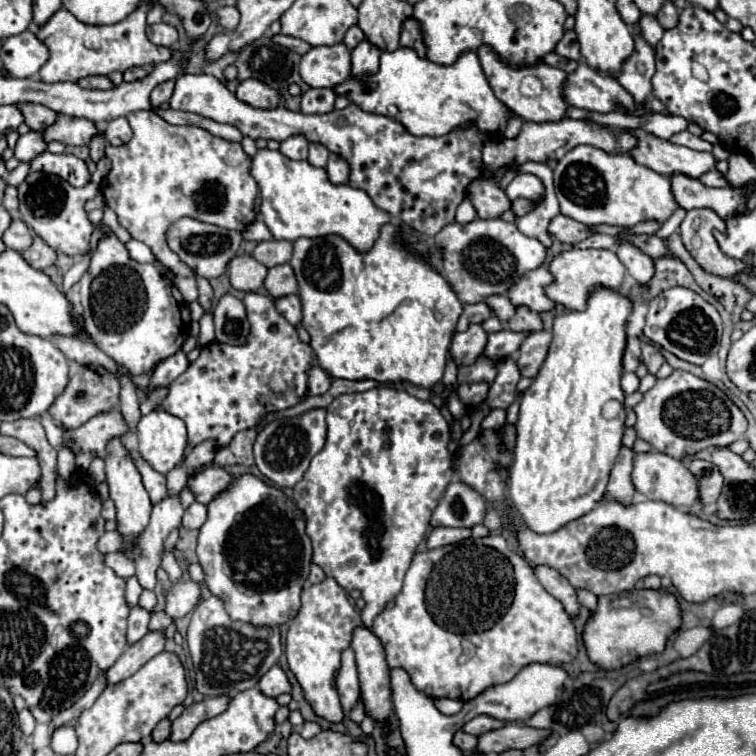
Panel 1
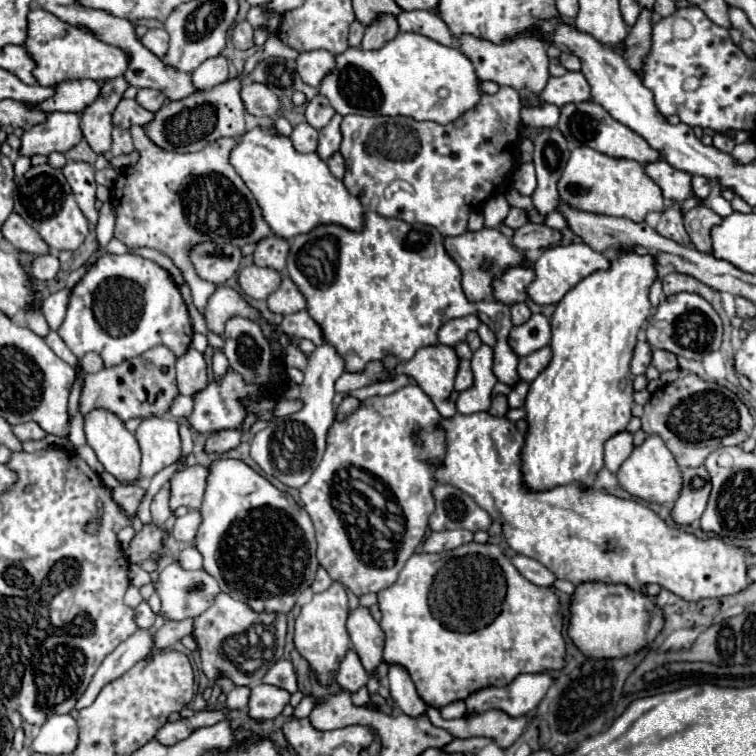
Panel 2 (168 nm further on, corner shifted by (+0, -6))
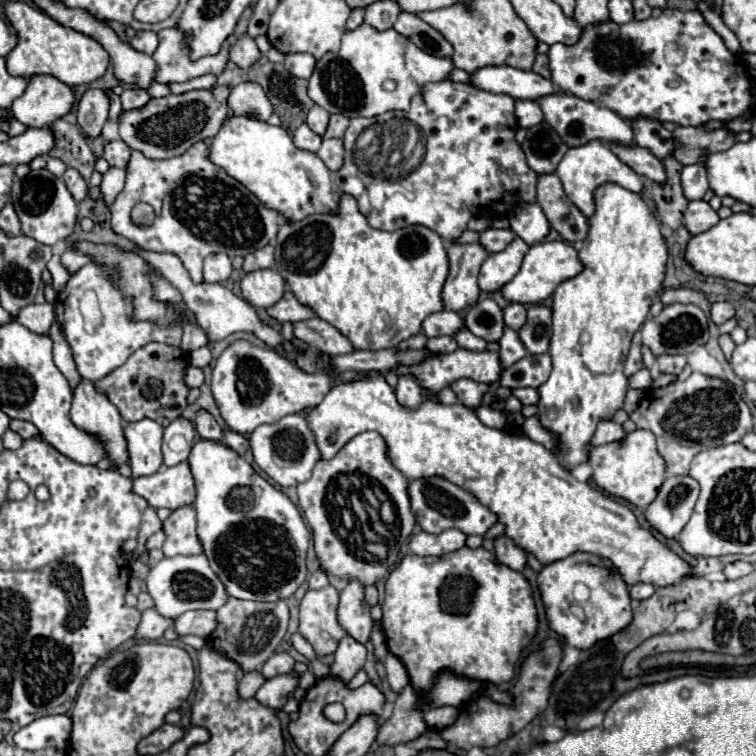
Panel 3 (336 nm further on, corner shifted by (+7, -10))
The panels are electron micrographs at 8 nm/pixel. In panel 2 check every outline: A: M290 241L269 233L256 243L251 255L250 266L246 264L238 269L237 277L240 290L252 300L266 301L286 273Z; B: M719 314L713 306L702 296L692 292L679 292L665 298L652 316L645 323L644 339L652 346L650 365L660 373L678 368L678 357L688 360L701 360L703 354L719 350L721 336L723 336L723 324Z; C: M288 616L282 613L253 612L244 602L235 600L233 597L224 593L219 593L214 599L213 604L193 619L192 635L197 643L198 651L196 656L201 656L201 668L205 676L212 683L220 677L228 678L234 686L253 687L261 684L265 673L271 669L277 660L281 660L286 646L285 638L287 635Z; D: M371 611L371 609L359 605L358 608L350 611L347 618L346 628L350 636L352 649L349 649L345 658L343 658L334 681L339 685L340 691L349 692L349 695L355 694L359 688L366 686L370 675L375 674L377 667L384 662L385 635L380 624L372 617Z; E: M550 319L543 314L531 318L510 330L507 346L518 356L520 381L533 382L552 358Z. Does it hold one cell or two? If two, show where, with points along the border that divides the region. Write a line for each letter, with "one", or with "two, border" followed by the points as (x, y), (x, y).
A: two, border (252, 261), (257, 265), (276, 269), (282, 274)
B: two, border (652, 349), (666, 349), (678, 356)
C: one
D: two, border (352, 648), (359, 658), (362, 667), (370, 674)
E: two, border (549, 345), (533, 351), (518, 357)

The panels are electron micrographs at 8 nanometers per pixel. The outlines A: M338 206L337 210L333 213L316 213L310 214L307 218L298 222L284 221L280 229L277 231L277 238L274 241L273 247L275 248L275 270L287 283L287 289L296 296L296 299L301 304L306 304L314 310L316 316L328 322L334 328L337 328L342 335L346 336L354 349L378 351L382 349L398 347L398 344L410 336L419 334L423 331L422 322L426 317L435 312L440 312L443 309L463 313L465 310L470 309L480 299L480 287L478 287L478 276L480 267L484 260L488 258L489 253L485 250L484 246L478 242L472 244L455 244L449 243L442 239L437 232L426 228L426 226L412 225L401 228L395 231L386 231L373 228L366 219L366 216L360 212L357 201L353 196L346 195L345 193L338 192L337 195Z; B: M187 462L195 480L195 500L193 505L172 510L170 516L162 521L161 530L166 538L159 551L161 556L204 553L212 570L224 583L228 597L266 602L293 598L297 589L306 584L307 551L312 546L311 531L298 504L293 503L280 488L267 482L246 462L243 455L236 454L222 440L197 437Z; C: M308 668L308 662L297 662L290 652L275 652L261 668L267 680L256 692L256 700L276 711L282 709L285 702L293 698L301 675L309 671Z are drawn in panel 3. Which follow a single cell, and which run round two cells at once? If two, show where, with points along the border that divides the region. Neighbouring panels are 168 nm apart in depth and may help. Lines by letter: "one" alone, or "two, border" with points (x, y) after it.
A: two, border (448, 244), (446, 246), (448, 270), (440, 292), (444, 308)
B: two, border (193, 505), (192, 507), (196, 513), (196, 532), (201, 541), (203, 552)
C: two, border (296, 661), (290, 671), (267, 679)

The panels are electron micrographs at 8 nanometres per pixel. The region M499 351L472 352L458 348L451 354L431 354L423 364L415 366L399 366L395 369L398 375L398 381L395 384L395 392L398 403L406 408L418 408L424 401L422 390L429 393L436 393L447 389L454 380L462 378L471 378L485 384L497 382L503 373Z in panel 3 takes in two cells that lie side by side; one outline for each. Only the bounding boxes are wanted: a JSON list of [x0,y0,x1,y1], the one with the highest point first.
[[395,348,503,393],[395,374,424,408]]

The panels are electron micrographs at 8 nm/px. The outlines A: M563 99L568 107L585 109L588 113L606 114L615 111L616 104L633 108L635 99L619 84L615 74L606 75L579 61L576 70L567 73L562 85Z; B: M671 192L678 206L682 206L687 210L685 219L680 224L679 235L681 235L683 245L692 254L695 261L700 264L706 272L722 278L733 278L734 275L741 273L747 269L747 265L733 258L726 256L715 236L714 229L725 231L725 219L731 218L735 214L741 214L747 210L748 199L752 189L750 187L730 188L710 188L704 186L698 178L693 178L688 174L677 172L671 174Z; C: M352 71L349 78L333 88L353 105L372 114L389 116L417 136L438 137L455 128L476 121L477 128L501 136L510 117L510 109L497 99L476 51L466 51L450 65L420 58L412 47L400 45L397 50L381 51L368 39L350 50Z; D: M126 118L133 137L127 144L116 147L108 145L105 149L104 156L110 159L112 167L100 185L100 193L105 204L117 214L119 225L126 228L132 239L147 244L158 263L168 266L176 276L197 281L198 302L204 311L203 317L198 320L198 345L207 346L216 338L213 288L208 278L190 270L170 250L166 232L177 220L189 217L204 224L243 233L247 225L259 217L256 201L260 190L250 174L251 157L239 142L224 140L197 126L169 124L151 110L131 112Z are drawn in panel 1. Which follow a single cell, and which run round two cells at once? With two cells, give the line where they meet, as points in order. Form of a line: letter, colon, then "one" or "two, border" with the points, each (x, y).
A: one
B: two, border (687, 211), (695, 207), (710, 207), (724, 221)
C: two, border (382, 51), (375, 73), (363, 74), (360, 77), (351, 75)
D: one

